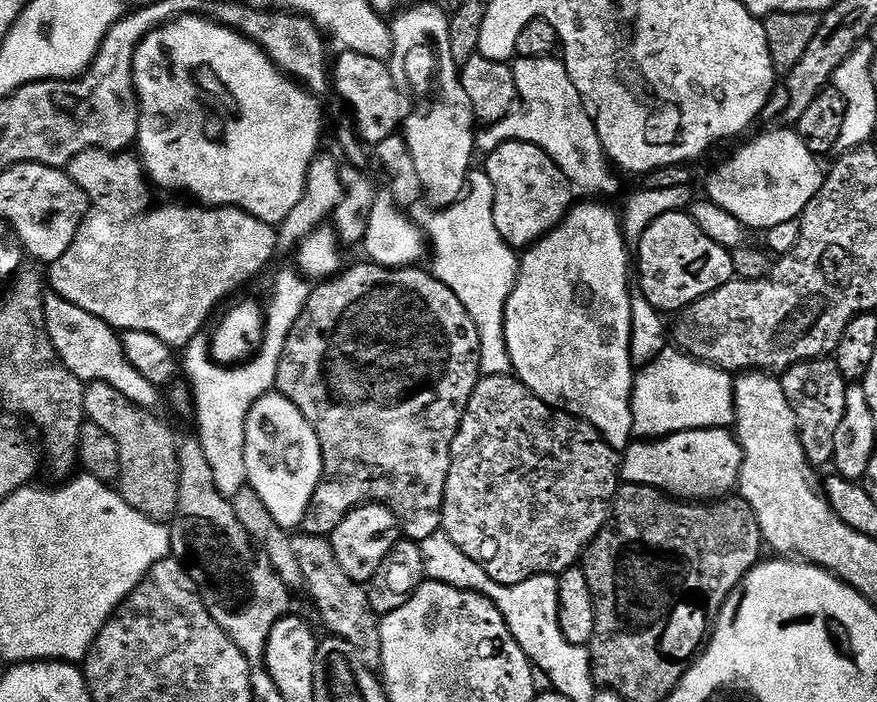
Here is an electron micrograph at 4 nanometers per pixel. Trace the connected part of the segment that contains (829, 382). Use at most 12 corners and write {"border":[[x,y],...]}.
{"border":[[816,362],[783,373],[813,469],[832,464],[849,385]]}

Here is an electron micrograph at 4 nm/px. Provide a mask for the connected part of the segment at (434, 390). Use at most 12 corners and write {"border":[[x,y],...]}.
{"border":[[423,267],[317,283],[275,391],[324,475],[302,531],[441,531],[480,379]]}

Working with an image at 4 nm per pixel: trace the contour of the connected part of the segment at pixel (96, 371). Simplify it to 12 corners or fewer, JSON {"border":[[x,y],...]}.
{"border":[[44,293],[58,358],[85,385],[114,386],[140,408],[161,389],[126,358],[121,333]]}

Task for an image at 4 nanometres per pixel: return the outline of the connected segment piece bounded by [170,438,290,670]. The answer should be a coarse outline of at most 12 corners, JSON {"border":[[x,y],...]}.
{"border":[[199,439],[176,449],[171,555],[249,668],[290,590],[216,489]]}

